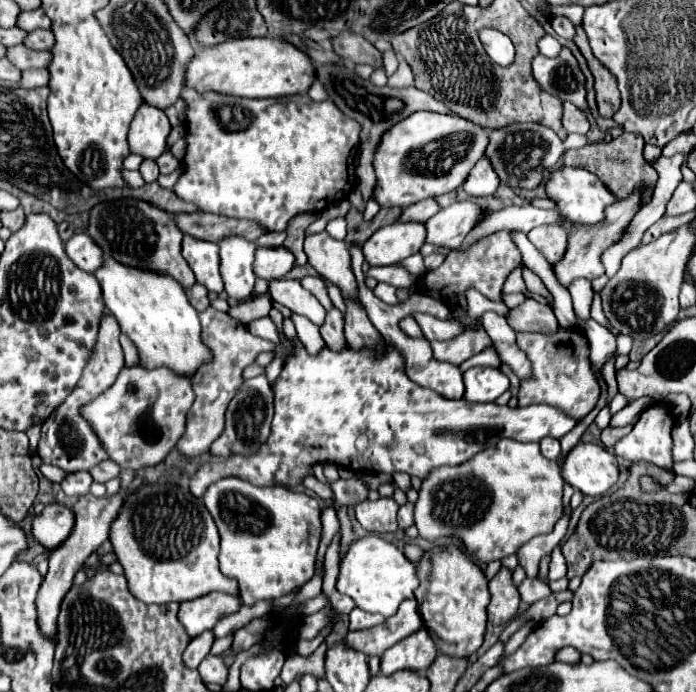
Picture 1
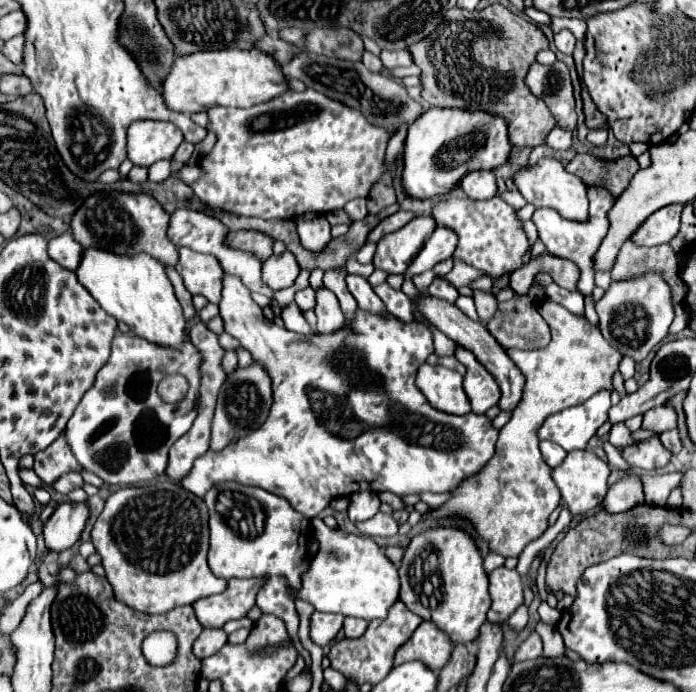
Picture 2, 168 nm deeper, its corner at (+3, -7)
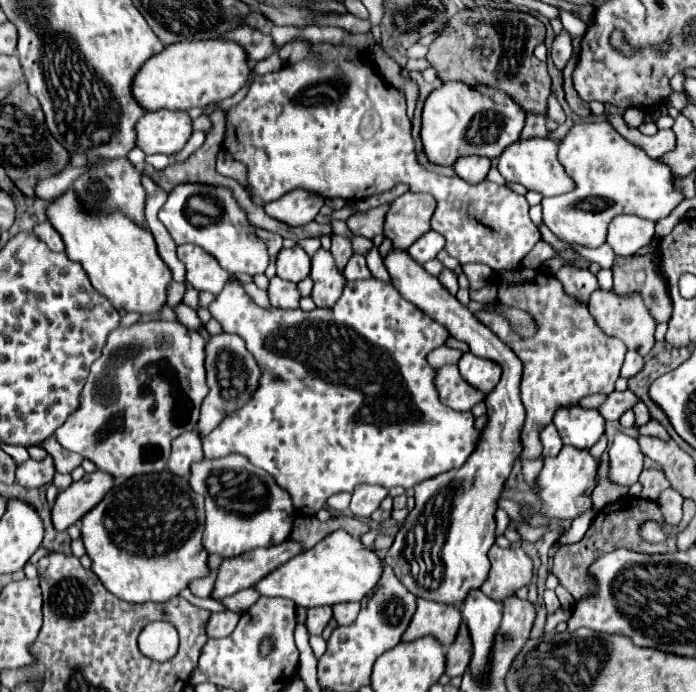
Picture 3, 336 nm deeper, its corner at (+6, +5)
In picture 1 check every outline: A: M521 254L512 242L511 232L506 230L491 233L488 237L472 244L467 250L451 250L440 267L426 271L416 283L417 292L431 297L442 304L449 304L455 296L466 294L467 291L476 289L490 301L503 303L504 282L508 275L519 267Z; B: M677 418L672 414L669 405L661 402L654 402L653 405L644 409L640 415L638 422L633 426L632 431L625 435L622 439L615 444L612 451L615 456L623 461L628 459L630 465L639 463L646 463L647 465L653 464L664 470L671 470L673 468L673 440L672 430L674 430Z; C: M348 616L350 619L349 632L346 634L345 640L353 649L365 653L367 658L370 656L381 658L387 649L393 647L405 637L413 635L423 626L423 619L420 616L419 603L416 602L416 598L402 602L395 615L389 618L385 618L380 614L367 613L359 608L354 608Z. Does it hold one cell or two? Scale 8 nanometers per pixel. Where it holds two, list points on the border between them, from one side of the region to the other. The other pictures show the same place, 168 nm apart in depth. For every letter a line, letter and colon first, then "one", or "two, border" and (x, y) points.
A: one
B: one
C: two, border (386, 618), (380, 624), (349, 631)

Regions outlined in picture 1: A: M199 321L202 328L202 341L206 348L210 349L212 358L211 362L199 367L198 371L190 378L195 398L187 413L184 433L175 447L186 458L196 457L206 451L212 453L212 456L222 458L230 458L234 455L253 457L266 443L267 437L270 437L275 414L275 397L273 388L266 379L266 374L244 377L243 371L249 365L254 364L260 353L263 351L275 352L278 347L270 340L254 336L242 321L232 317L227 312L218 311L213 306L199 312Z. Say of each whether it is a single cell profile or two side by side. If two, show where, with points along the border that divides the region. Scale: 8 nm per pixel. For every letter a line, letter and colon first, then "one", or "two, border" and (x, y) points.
A: two, border (245, 377), (241, 387), (226, 406), (224, 428), (211, 443), (209, 450)

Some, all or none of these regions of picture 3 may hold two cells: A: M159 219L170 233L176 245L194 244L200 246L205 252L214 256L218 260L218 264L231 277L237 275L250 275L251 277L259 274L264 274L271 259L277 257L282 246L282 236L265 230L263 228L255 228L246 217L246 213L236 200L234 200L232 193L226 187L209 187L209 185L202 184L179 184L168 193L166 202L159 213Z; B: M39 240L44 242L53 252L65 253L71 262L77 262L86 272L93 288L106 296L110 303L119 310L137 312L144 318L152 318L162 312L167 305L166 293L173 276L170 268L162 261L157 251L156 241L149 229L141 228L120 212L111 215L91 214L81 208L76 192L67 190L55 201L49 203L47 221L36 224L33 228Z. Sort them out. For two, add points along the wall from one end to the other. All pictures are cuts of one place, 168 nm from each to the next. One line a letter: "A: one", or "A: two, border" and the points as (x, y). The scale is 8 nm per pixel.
A: two, border (255, 228), (254, 233), (264, 243), (271, 258)
B: two, border (47, 221), (58, 232), (65, 246), (65, 252)

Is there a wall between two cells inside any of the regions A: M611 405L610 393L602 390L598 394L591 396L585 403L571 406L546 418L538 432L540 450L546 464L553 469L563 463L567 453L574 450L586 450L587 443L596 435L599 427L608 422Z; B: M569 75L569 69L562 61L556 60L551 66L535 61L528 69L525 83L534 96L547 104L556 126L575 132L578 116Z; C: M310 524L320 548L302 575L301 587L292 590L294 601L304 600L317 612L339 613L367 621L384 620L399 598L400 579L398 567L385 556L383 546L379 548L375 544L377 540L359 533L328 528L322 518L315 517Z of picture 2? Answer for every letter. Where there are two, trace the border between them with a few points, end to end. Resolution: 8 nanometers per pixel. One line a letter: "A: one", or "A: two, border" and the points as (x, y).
A: two, border (540, 441), (545, 439), (554, 441), (568, 452)
B: one
C: one

